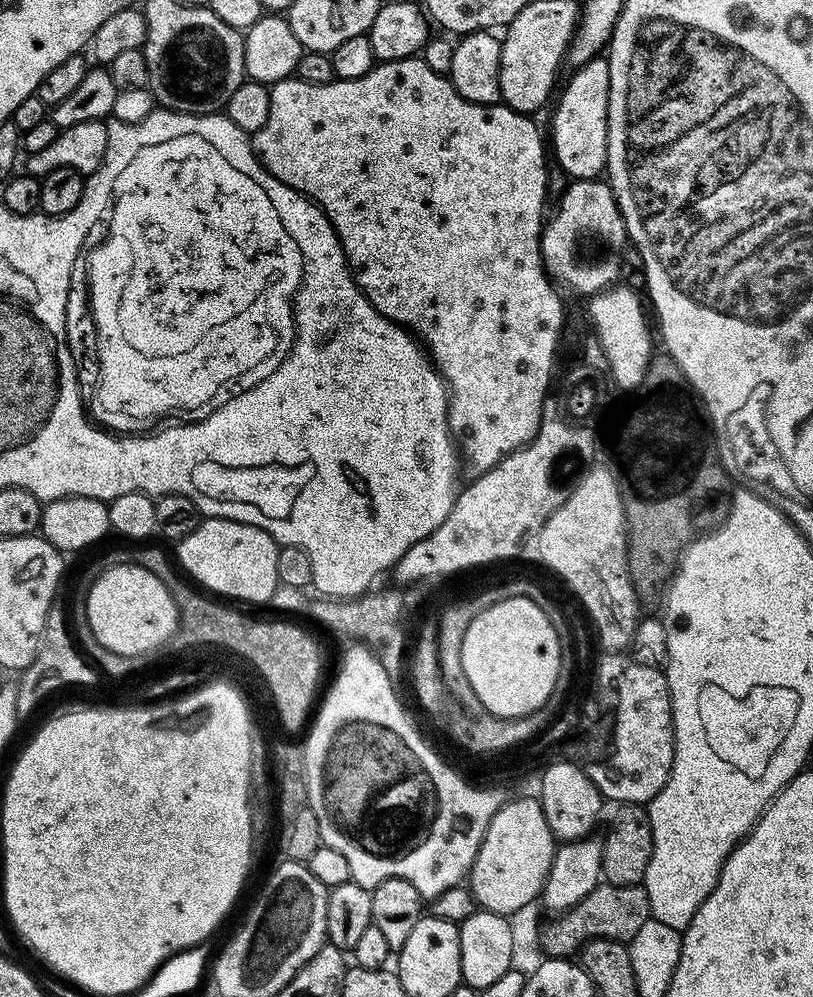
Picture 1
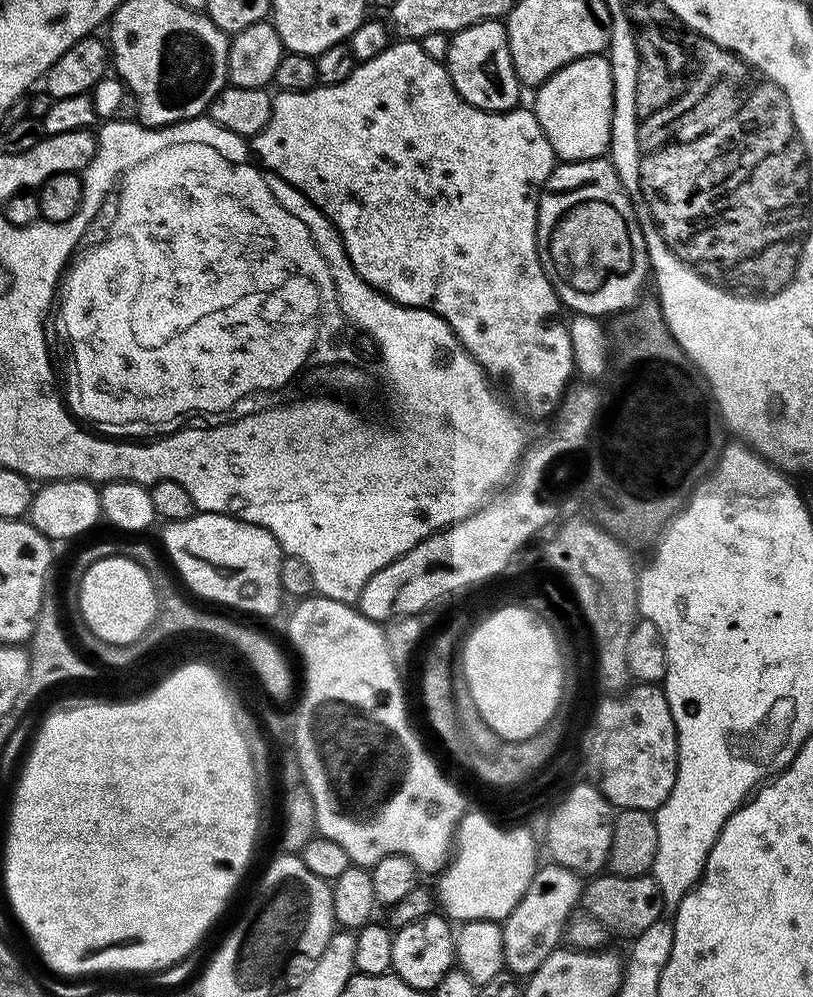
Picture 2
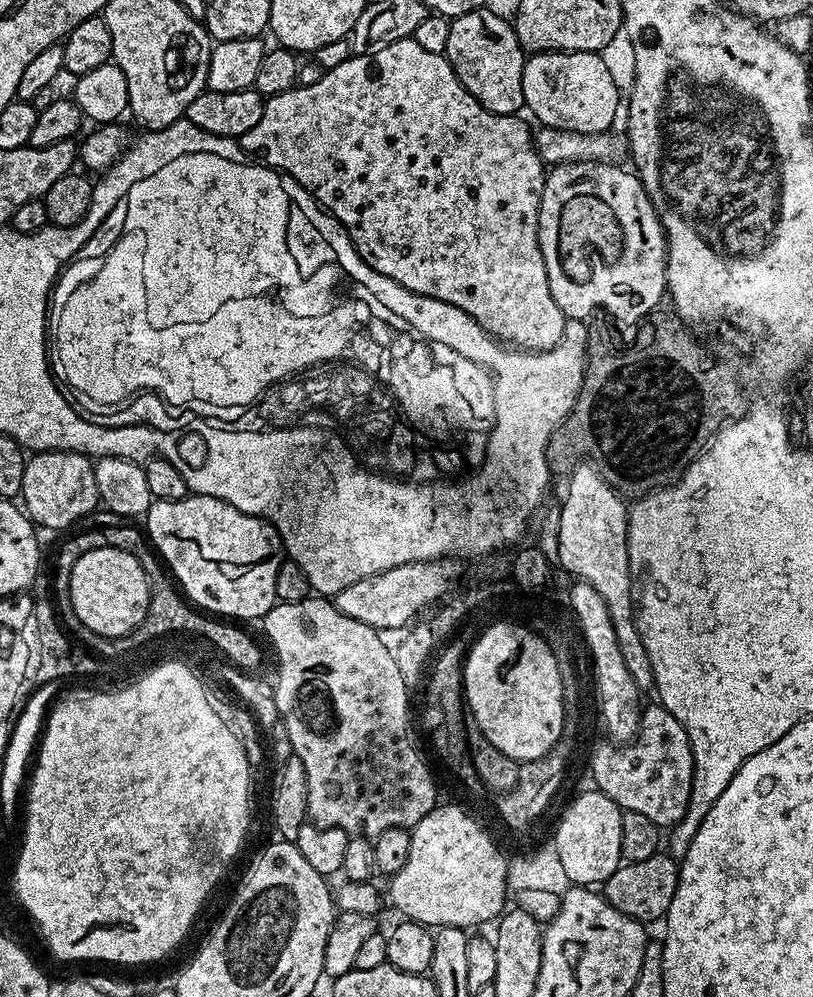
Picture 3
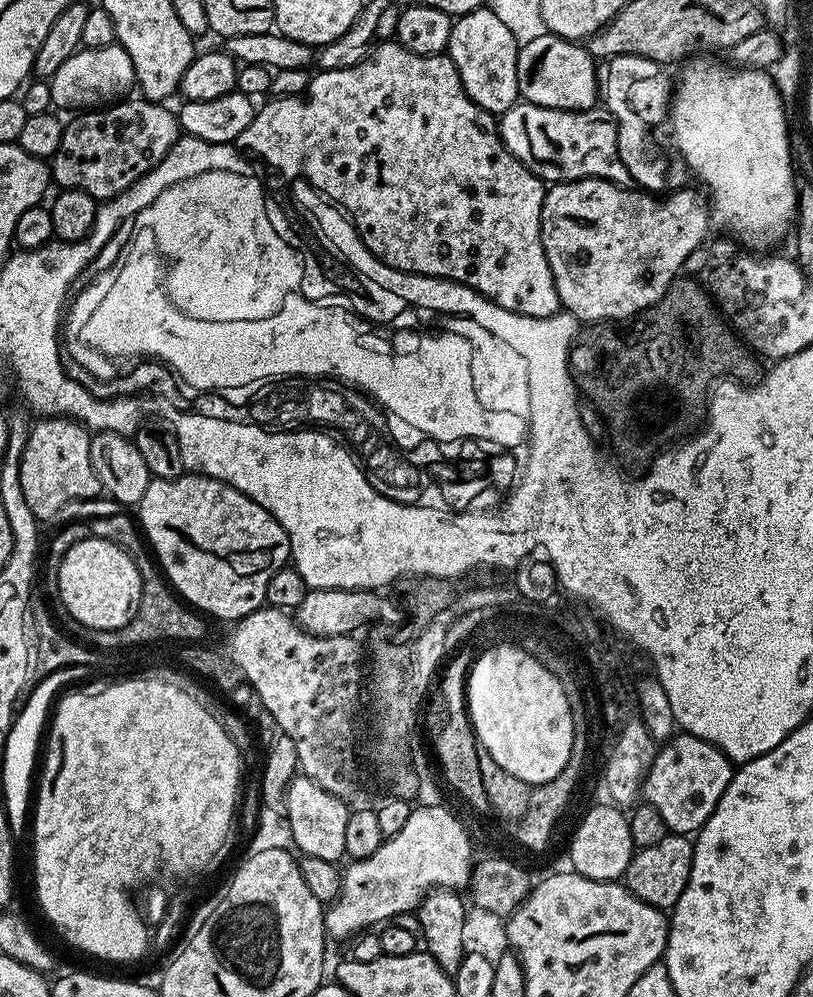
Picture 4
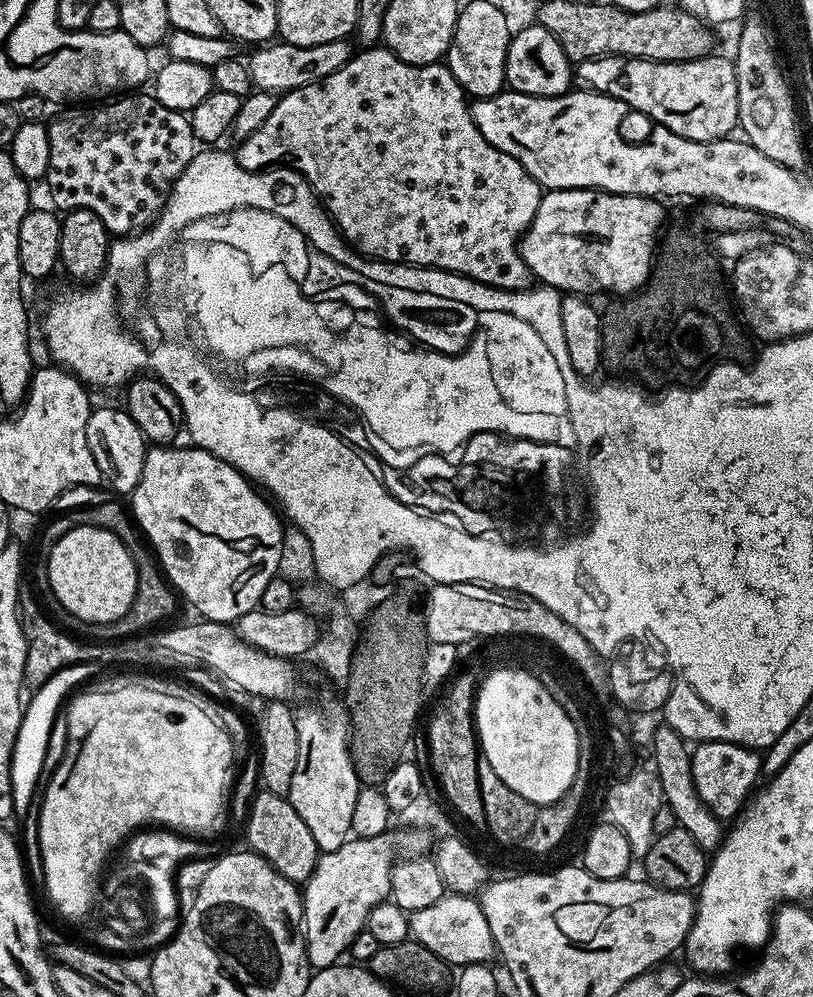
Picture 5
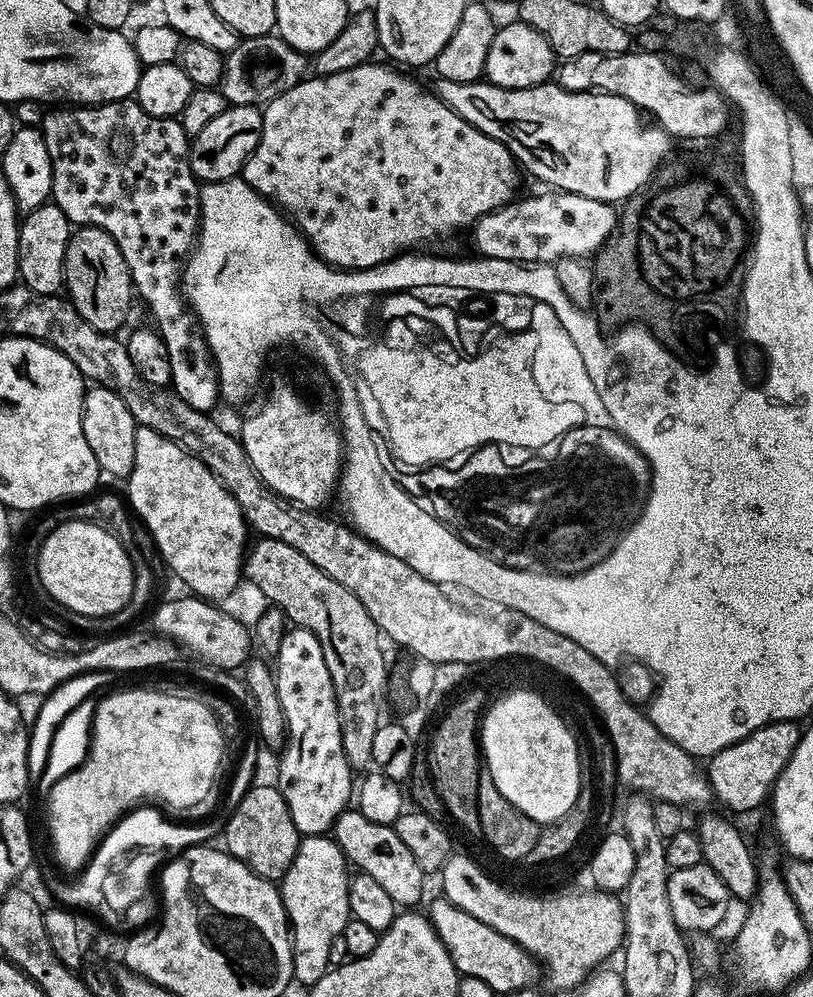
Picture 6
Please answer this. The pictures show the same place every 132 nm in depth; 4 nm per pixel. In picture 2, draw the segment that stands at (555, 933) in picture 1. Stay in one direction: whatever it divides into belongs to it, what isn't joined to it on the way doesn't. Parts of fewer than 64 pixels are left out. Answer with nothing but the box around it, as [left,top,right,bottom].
[583,874,666,938]

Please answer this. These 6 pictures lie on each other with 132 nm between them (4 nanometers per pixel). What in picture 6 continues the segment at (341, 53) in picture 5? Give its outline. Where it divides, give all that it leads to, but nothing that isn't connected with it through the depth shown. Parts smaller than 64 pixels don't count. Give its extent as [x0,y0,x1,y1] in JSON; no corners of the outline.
[219,34,310,104]

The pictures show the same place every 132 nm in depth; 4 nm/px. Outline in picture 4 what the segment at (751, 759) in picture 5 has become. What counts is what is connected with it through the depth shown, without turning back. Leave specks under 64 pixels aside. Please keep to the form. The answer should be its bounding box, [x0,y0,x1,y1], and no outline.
[642,731,733,834]

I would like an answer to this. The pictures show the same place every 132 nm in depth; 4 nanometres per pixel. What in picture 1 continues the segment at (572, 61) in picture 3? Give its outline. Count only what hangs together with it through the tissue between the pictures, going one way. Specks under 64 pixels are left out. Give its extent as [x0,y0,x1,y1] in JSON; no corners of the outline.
[550,58,610,180]

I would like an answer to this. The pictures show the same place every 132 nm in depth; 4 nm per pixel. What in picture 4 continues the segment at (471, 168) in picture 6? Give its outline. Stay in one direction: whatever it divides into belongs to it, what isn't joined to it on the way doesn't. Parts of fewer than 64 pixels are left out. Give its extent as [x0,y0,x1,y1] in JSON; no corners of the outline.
[235,42,561,320]

